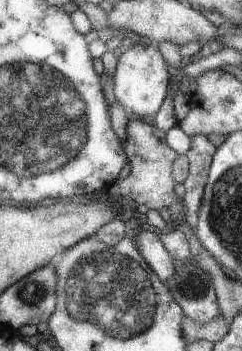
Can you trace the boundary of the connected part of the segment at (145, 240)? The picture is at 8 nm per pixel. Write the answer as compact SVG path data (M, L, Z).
M138 231L139 251L144 255L149 267L163 282L169 281L176 272L176 262L163 245L161 235L149 231Z

